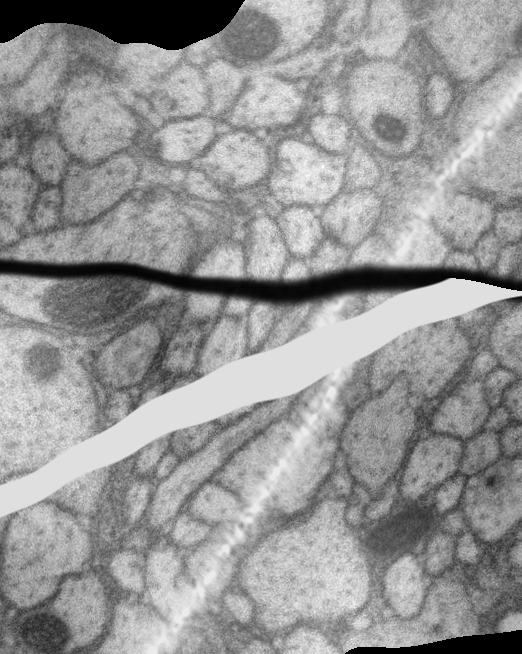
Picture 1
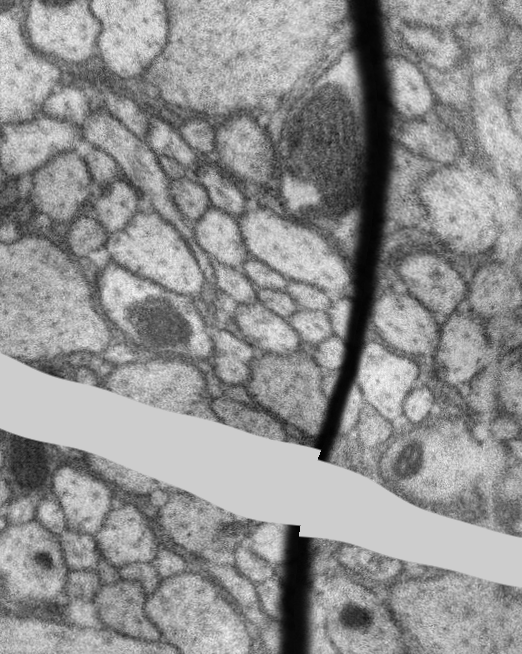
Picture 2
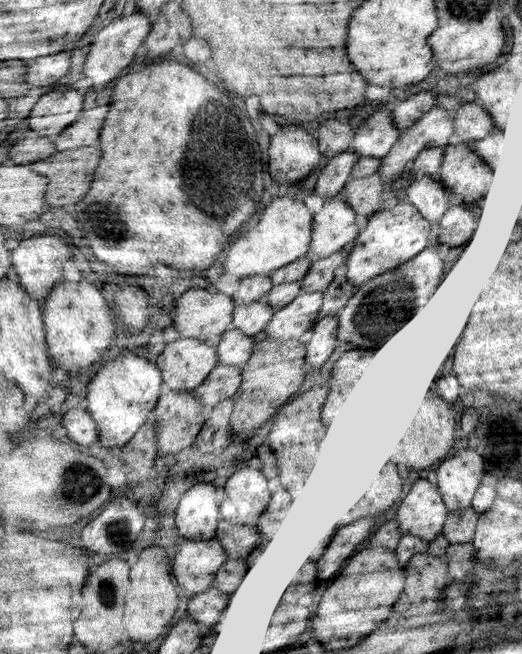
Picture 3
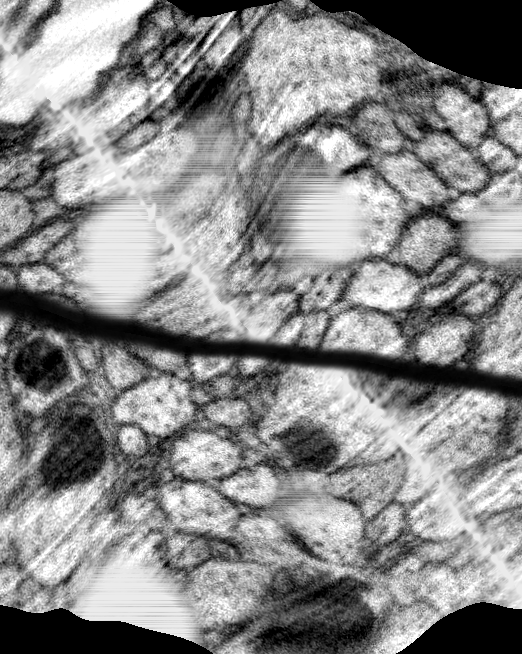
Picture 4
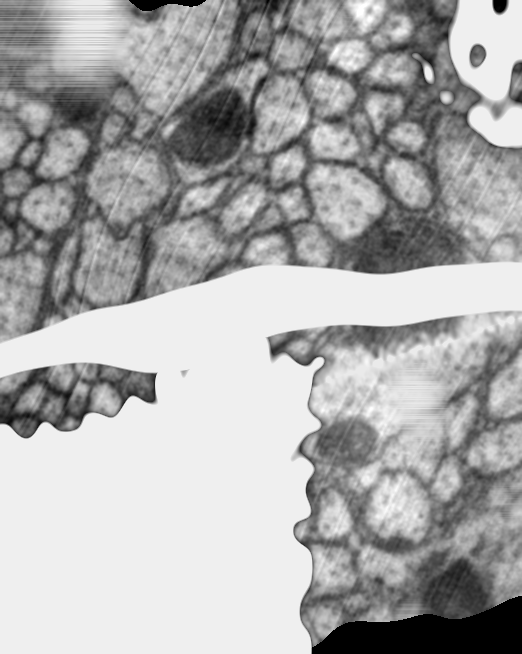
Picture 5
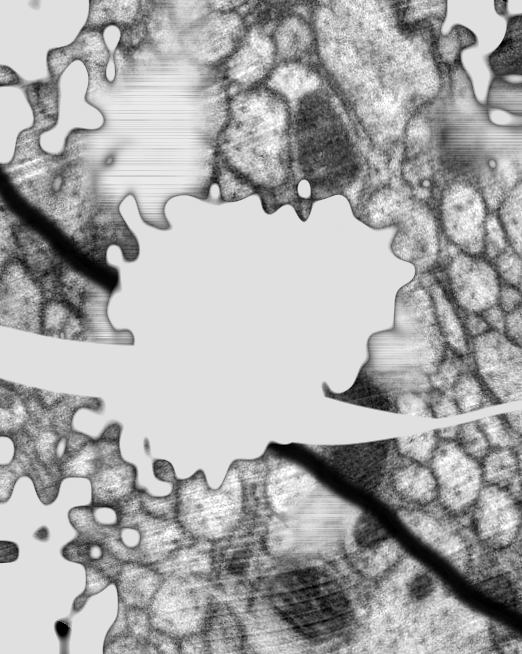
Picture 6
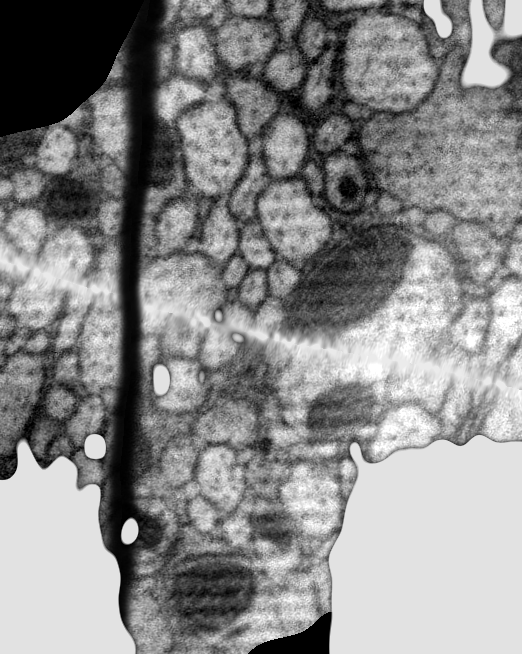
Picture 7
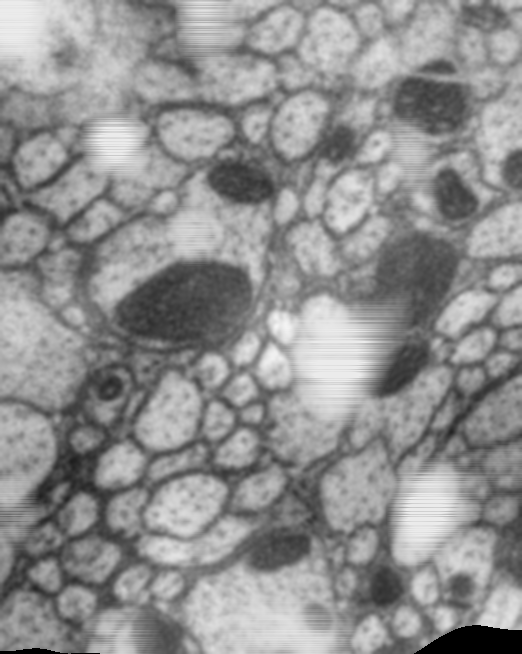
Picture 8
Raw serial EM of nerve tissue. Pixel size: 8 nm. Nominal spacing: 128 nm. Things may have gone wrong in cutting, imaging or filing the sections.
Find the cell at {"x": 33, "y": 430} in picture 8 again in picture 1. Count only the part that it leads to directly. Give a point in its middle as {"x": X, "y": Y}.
{"x": 39, "y": 551}

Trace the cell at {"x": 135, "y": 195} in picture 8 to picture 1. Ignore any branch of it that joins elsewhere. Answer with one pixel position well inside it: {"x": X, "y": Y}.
{"x": 89, "y": 194}

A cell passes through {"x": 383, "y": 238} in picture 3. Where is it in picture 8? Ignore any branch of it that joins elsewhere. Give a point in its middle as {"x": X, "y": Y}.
{"x": 180, "y": 510}

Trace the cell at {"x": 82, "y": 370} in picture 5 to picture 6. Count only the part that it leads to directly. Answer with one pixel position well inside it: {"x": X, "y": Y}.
{"x": 455, "y": 363}

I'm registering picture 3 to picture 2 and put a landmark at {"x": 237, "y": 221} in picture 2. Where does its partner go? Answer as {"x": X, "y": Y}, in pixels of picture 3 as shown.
{"x": 306, "y": 222}

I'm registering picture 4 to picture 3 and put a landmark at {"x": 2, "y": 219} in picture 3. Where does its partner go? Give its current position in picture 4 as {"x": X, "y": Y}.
{"x": 300, "y": 530}

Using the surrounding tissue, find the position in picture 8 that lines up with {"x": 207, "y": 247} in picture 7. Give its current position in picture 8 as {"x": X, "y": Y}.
{"x": 266, "y": 439}

